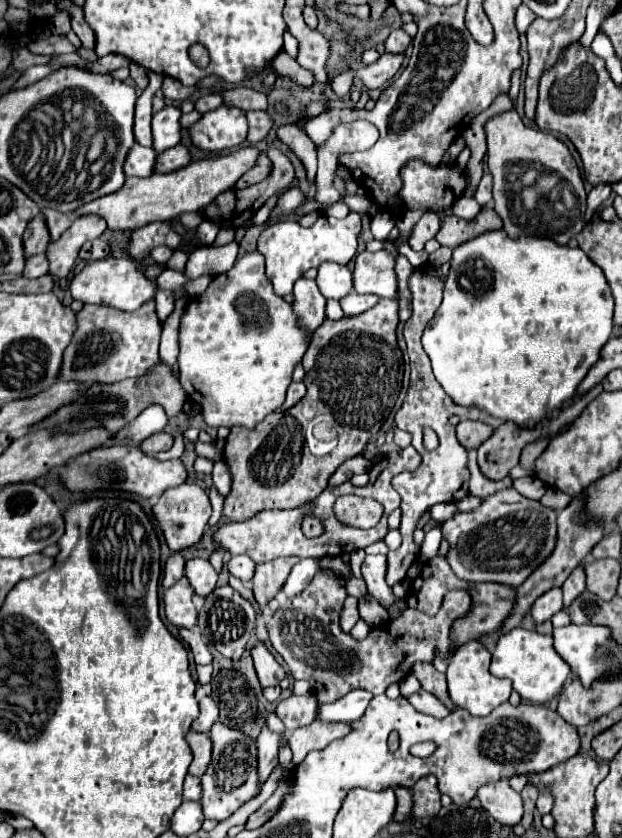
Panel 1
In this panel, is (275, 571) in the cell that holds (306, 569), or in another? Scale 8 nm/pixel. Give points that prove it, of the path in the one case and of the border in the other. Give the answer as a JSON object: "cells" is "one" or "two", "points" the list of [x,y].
{"cells":"two","points":[[278,598],[279,591],[282,589],[284,582],[288,579],[288,576],[290,575],[292,568],[299,562],[299,559]]}

